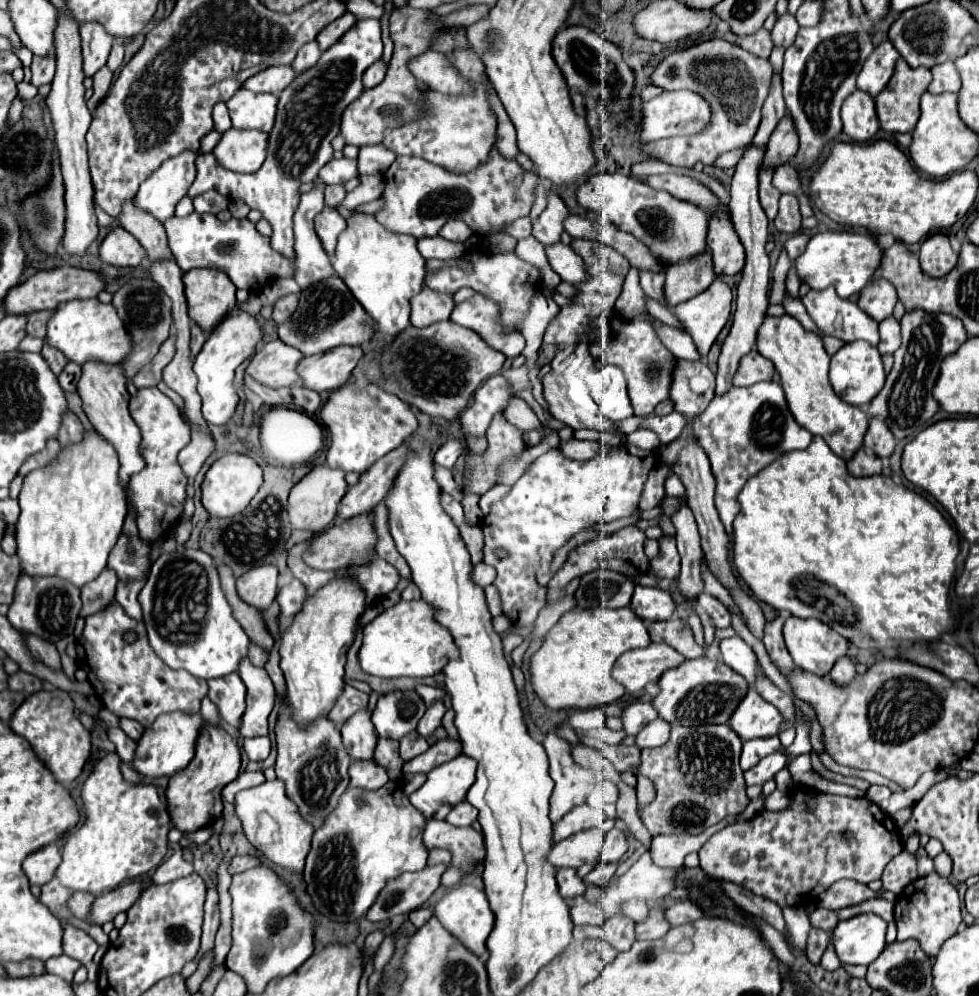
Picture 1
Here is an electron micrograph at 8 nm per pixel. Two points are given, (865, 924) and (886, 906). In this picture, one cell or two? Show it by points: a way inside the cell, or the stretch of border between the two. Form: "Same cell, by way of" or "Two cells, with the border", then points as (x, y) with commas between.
Two cells, with the border (839, 920), (848, 920), (852, 917), (873, 913), (874, 915), (881, 917), (884, 921), (887, 922)

